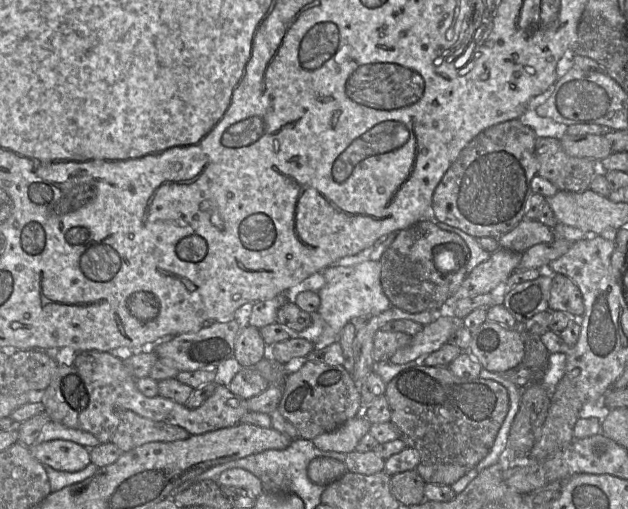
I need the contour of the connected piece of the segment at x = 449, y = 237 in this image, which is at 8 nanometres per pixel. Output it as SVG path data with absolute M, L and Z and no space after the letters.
M430 219L400 230L380 259L381 284L392 306L409 313L440 310L467 277L464 267L456 272L442 273L435 266L435 257L442 250L464 253L469 259L466 242L456 233L438 227Z

